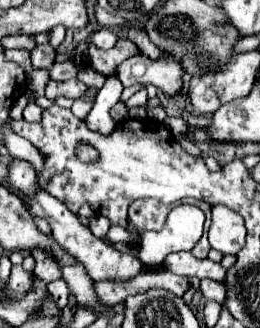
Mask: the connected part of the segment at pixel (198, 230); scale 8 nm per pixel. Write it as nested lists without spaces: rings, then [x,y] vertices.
[[[176,205],[164,229],[142,231],[139,260],[144,266],[163,263],[171,252],[190,251],[202,237],[204,213],[194,205]]]

